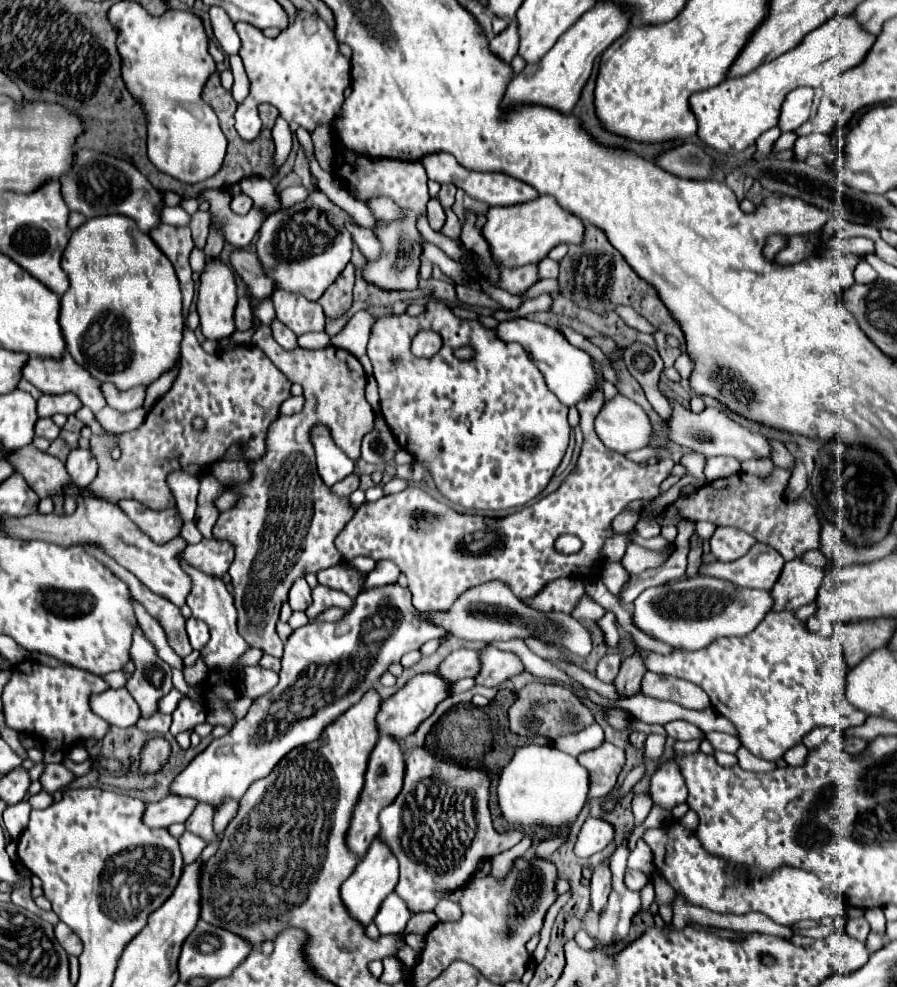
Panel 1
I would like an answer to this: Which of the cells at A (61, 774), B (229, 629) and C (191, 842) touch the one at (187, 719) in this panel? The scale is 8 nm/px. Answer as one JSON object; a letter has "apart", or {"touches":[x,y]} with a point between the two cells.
{"A":"apart","B":{"touches":[205,711]},"C":"apart"}

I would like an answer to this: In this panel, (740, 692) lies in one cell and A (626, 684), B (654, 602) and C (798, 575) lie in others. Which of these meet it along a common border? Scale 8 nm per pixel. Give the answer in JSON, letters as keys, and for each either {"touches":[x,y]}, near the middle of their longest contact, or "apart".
{"A":{"touches":[644,661]},"B":{"touches":[723,636]},"C":{"touches":[783,609]}}

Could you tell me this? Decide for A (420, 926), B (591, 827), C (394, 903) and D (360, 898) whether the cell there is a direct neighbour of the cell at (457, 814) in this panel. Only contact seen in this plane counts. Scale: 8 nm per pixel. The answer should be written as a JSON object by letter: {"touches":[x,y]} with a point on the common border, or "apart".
{"A":{"touches":[423,911]},"B":"apart","C":{"touches":[404,900]},"D":{"touches":[395,857]}}

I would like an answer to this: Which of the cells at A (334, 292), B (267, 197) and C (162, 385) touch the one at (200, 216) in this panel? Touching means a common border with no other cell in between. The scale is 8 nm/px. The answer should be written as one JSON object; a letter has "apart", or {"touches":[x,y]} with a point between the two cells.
{"A":"apart","B":"apart","C":"apart"}

